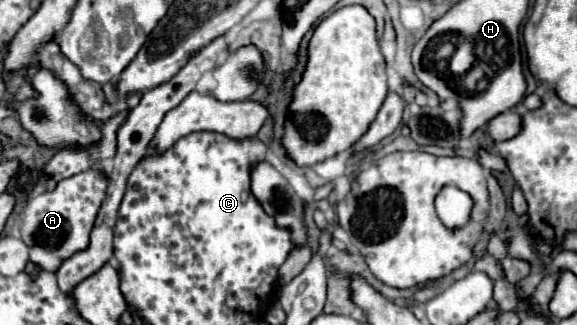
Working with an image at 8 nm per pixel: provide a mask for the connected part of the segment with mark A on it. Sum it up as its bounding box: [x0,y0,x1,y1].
[20,168,108,272]

